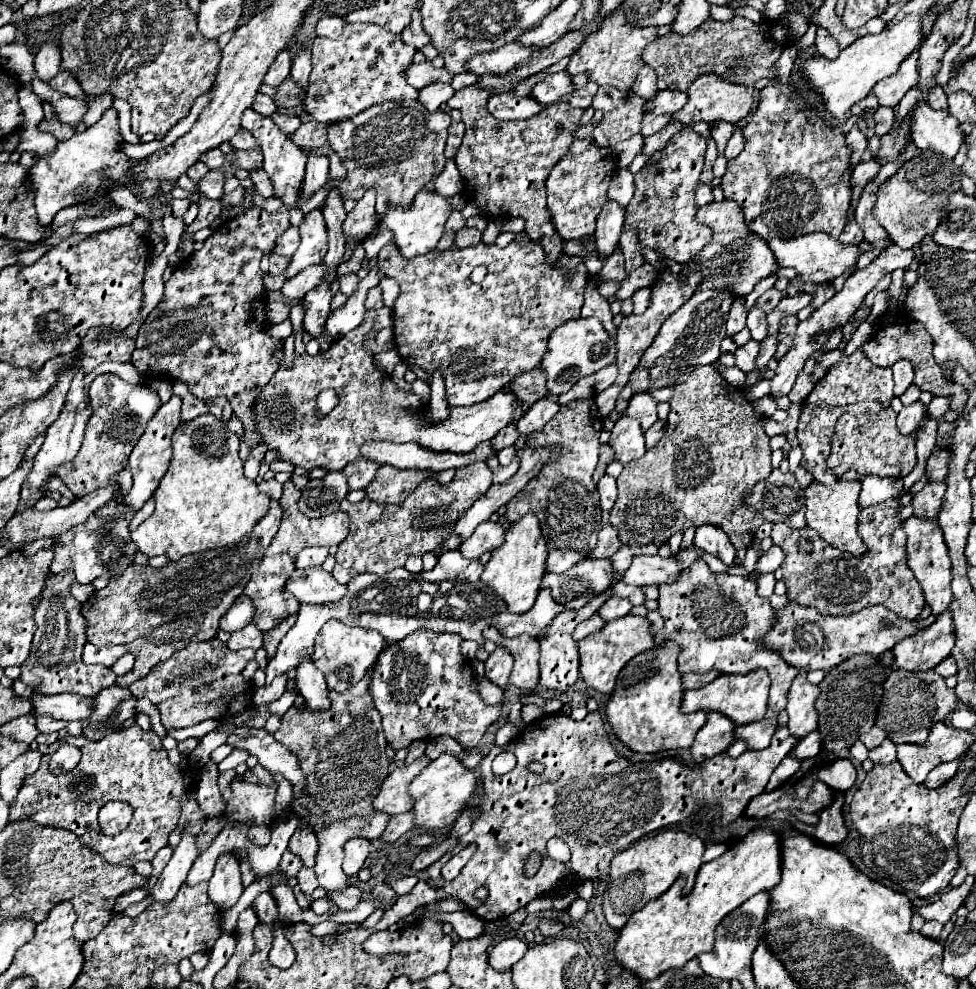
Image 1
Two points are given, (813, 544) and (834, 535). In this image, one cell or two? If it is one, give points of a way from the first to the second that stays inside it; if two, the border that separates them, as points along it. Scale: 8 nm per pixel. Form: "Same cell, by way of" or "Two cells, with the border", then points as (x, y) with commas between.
Two cells, with the border (806, 527), (816, 530), (830, 546), (853, 554), (855, 557), (863, 556), (867, 548), (857, 531), (858, 516), (860, 515), (861, 508)

